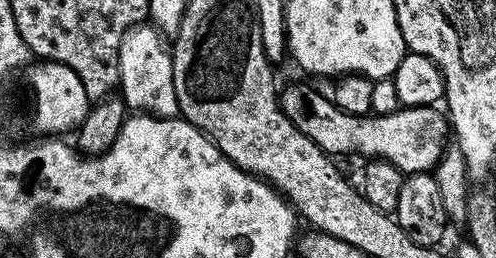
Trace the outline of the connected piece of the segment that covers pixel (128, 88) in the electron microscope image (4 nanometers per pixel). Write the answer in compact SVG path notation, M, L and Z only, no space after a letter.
M140 24L122 37L118 52L119 94L128 109L146 112L160 118L174 118L179 114L176 88L173 85L172 58L163 44L162 33L152 25Z

